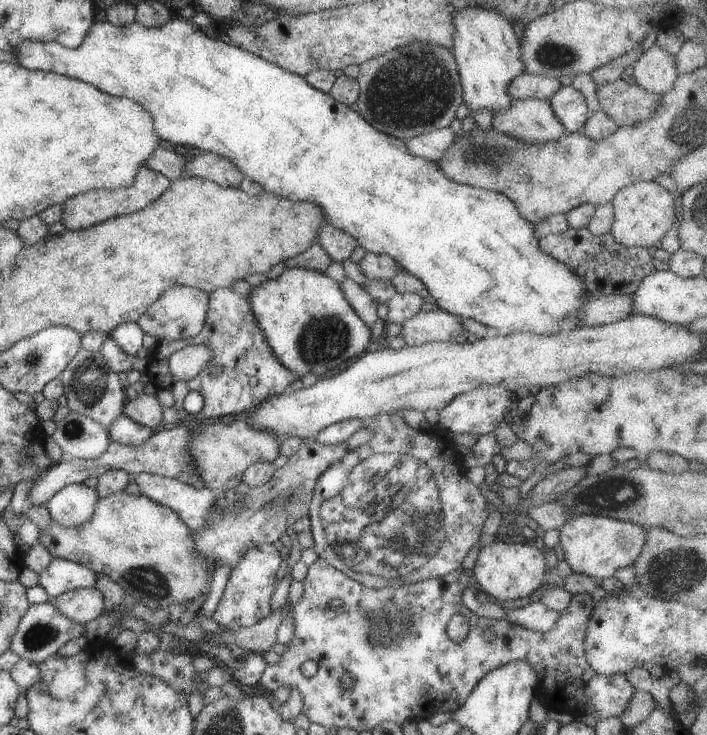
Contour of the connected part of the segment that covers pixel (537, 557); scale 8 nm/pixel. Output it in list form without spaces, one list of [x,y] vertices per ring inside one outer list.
[[[511,541],[494,542],[490,546],[481,548],[472,569],[474,575],[471,582],[478,591],[494,596],[497,603],[529,596],[541,586],[544,579],[546,567],[544,556],[545,554],[536,545],[530,546],[530,544],[513,543]]]

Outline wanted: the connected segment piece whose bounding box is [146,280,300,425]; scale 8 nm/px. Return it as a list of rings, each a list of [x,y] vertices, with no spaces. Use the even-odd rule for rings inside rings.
[[[245,280],[235,282],[230,288],[219,288],[210,293],[208,302],[208,314],[204,322],[204,328],[200,334],[188,340],[158,342],[152,354],[149,356],[146,373],[157,390],[170,390],[175,398],[173,405],[178,414],[179,424],[199,425],[205,419],[222,418],[228,414],[238,414],[252,409],[260,400],[266,400],[268,396],[278,396],[290,390],[290,385],[300,379],[300,376],[292,370],[288,370],[276,354],[272,352],[254,318],[252,308],[249,305],[251,288]],[[204,344],[213,352],[213,359],[207,369],[200,372],[194,380],[186,382],[176,380],[169,369],[169,356],[176,350],[188,345]],[[210,366],[220,366],[222,374],[218,378],[210,376]],[[190,392],[200,392],[204,398],[204,406],[197,414],[188,413],[182,407],[184,398]]]

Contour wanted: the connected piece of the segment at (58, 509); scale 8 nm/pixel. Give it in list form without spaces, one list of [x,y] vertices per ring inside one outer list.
[[[74,483],[58,490],[45,507],[49,510],[52,521],[68,528],[80,528],[92,518],[98,500],[100,496],[96,489],[84,483]]]

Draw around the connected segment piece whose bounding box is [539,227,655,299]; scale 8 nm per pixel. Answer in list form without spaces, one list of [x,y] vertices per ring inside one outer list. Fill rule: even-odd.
[[[586,227],[569,228],[562,234],[547,234],[539,239],[540,250],[568,266],[576,272],[586,284],[588,299],[598,298],[600,295],[631,294],[638,290],[640,282],[648,274],[655,271],[653,249],[644,247],[630,247],[616,242],[611,232],[602,236],[594,236]]]

